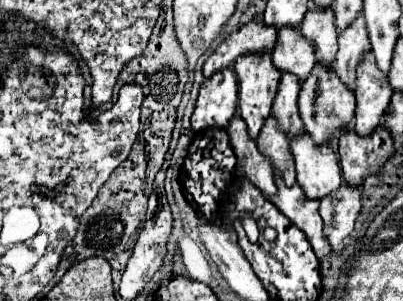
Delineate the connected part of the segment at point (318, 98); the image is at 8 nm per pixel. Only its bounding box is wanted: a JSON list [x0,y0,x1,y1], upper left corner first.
[298,63,356,145]

